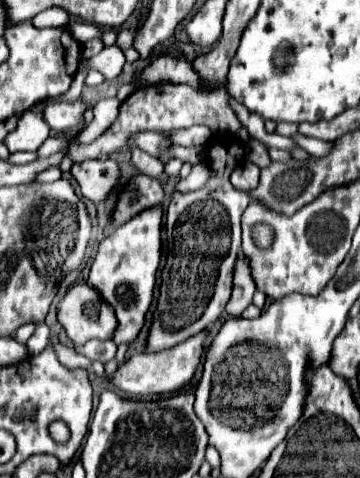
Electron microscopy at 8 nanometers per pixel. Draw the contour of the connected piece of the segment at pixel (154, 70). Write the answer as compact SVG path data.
M171 55L155 59L141 73L141 85L159 83L159 81L193 83L195 89L201 89L201 81L199 81L199 75L195 73L193 65L189 61L185 61L185 59L177 59L177 57L171 57Z

